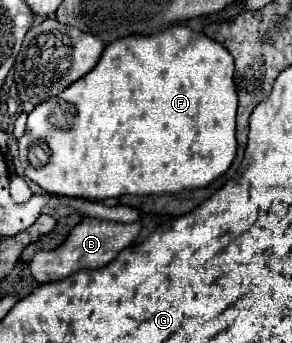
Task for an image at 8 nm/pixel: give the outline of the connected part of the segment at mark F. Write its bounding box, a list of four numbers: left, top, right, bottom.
[19,26,237,200]

